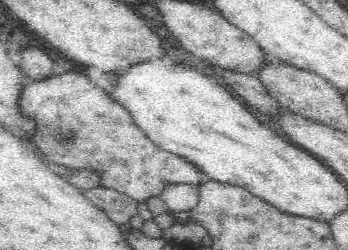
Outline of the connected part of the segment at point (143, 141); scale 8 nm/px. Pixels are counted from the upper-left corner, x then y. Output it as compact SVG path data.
M68 70L66 74L45 81L31 82L24 89L21 105L25 113L36 117L38 132L34 141L35 149L47 161L57 166L87 166L103 173L102 187L115 188L137 201L159 196L167 185L189 183L199 187L203 185L203 170L191 160L177 156L157 145L136 124L131 113L107 90L93 84L88 76Z

